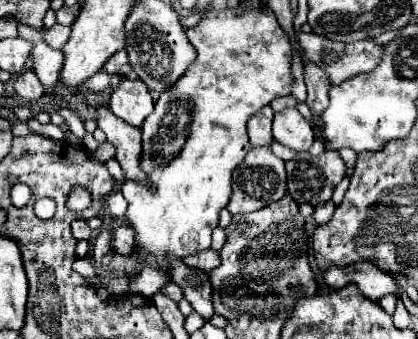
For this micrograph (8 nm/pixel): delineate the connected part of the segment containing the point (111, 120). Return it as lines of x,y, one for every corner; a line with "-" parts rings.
98,108
98,128
106,132
108,142
116,148
116,160
124,170
126,180
138,182
142,186
148,186
154,190
154,184
150,182
148,174
140,170
140,156
142,156
142,132
140,128
134,128
122,120
118,120
108,108

